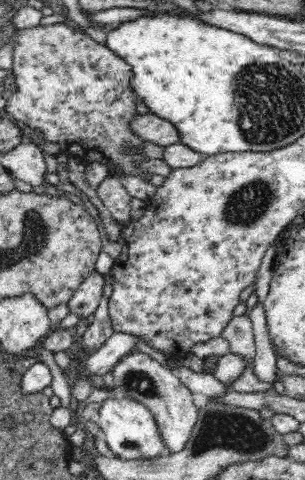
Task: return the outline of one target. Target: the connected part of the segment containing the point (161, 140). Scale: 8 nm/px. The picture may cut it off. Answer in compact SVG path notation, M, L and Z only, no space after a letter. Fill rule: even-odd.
M153 112L145 115L139 114L130 125L133 132L141 136L145 142L151 142L164 148L183 144L181 132L177 131L175 125Z

